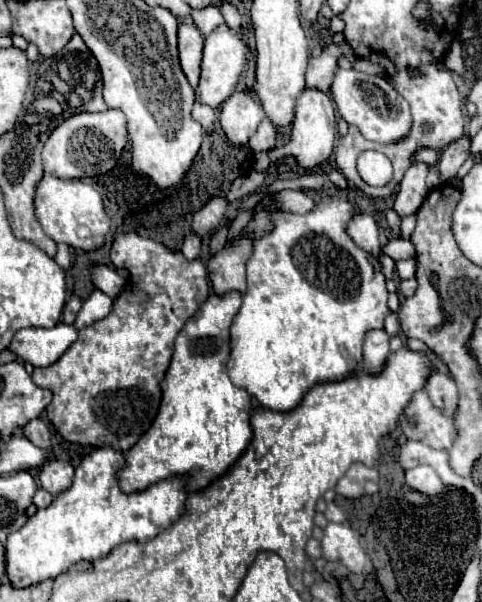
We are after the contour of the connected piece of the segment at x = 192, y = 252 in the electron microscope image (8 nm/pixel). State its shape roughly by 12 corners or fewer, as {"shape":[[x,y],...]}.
{"shape":[[195,234],[185,238],[183,256],[195,260],[201,240]]}

